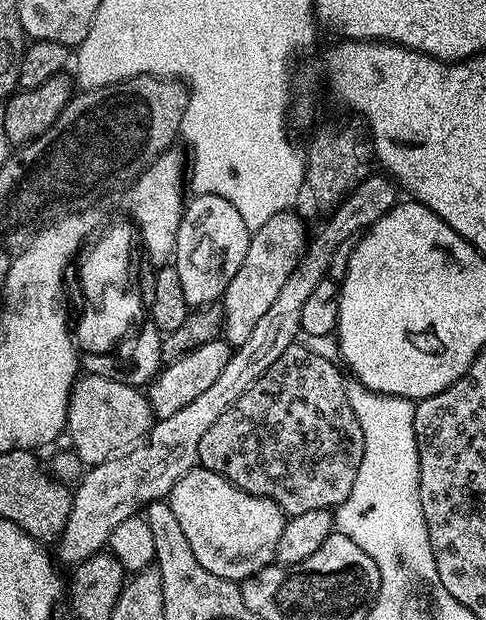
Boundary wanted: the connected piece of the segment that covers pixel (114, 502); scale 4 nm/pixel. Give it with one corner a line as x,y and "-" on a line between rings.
372,172
357,182
347,197
331,211
333,214
329,216
328,223
313,238
311,235
286,284
282,284
278,300
274,300
274,304
270,304
269,310
262,315
262,320
254,324
250,340
233,349
226,368
218,372
218,380
214,380
214,384
210,384
210,388
206,388
206,392
201,392
195,400
190,400
186,408
174,412
174,416
159,419
141,445
119,458
111,458
83,471
82,481
72,495
66,528
58,539
60,558
69,568
79,566
92,554
101,553
107,547
108,537
118,524
122,524
122,520
133,517
149,502
167,499
174,484
178,484
178,480
197,465
198,444
202,444
202,436
206,436
210,424
214,424
214,420
218,420
218,416
222,416
222,412
226,412
226,408
230,408
230,404
234,404
234,400
238,400
238,396
242,396
242,392
246,392
246,388
262,377
270,364
274,364
274,360
278,360
278,356
282,356
282,352
286,352
286,348
301,337
300,321
306,296
314,292
314,284
328,277
334,252
338,252
338,247
346,244
346,240
367,231
373,222
389,214
397,205
397,183
387,173
379,173

